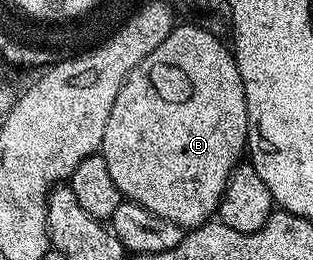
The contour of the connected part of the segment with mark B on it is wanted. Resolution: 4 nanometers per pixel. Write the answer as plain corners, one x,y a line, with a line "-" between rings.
178,23
172,32
131,70
131,74
123,82
119,94
115,98
115,106
111,106
111,118
107,118
107,130
103,130
103,142
101,143
100,156
107,162
107,170
111,173
111,179
115,181
115,186
119,186
122,197
126,201
143,206
151,210
164,220
175,222
183,230
192,230
206,223
216,213
221,205
221,195
225,193
225,187
229,181
229,176
234,168
242,163
247,152
249,142
249,115
247,114
247,98
243,94
243,78
239,78
237,60
233,56
230,45
225,44
213,32
208,32
205,28
200,28
197,24

